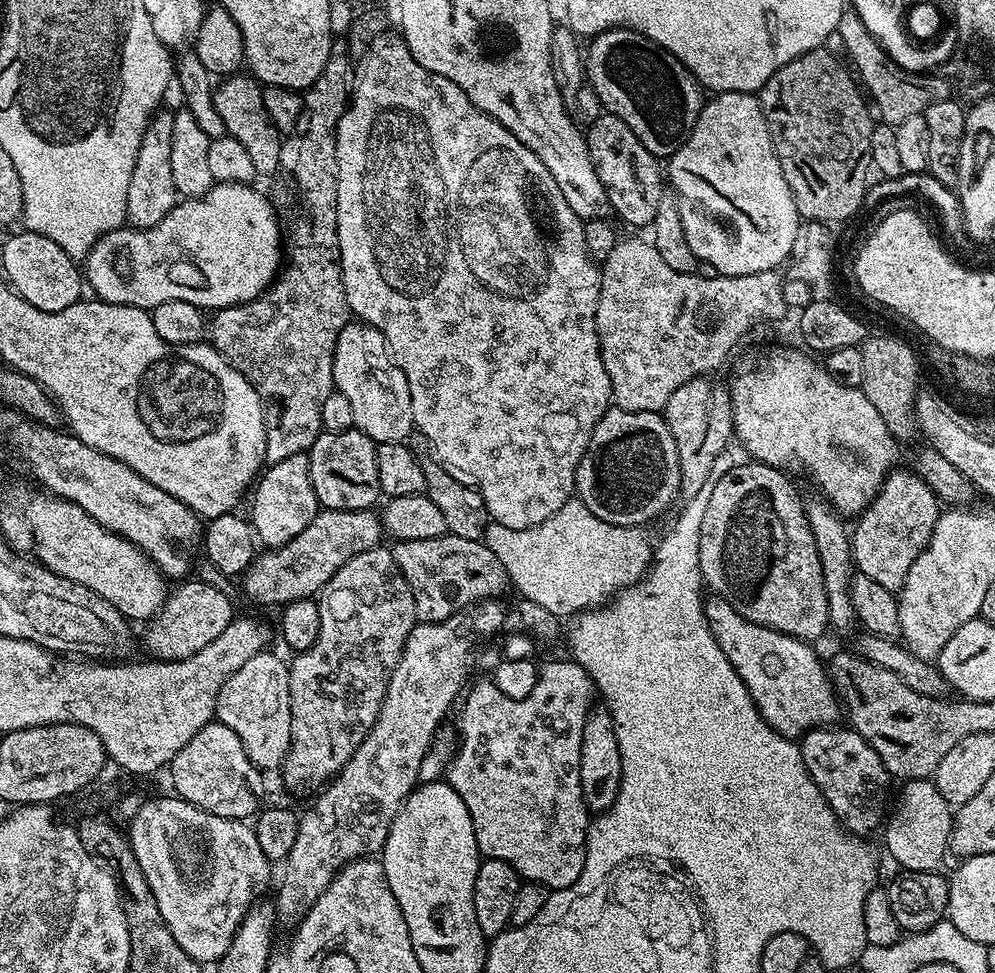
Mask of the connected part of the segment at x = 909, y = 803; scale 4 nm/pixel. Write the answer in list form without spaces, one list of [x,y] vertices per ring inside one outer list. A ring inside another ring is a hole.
[[[931,779],[908,780],[900,788],[897,800],[892,804],[894,808],[892,810],[891,807],[884,824],[884,844],[903,871],[937,871],[949,851],[954,819],[953,807],[942,798],[935,781]]]

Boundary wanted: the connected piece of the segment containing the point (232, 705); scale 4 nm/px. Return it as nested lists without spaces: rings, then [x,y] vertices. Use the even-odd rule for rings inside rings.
[[[272,650],[259,652],[246,662],[246,666],[242,666],[242,670],[230,674],[218,694],[215,719],[238,734],[248,760],[261,770],[279,769],[290,750],[288,666],[289,661],[275,656]]]

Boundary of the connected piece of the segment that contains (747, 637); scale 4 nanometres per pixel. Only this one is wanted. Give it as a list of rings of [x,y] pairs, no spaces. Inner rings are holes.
[[[715,594],[705,599],[704,613],[710,634],[714,634],[714,642],[718,642],[730,666],[736,668],[738,678],[742,678],[754,706],[775,732],[799,738],[814,728],[837,723],[838,701],[828,678],[828,669],[809,641],[758,626],[742,618],[742,614],[738,614],[726,598]]]

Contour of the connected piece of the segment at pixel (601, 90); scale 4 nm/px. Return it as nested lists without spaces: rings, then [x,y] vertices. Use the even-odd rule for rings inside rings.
[[[611,28],[609,32],[591,37],[589,44],[592,45],[586,48],[586,80],[598,94],[601,109],[622,118],[622,122],[626,122],[626,126],[638,134],[638,142],[642,142],[646,150],[658,158],[672,157],[686,142],[694,122],[698,122],[702,107],[701,85],[688,73],[686,66],[674,58],[674,54],[629,28]]]

